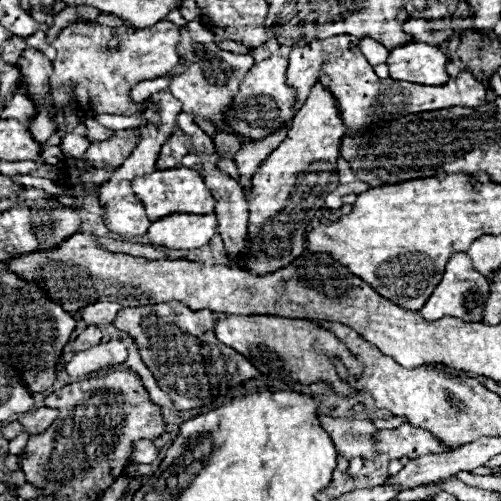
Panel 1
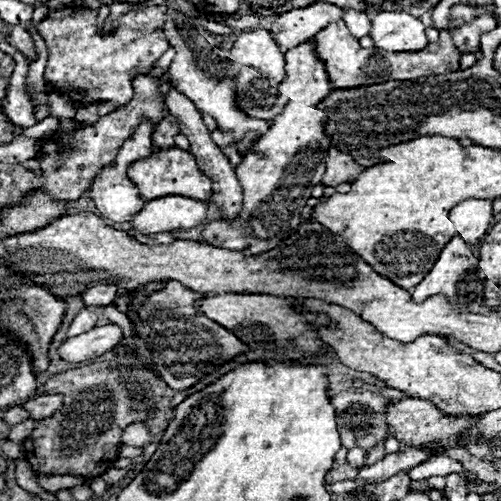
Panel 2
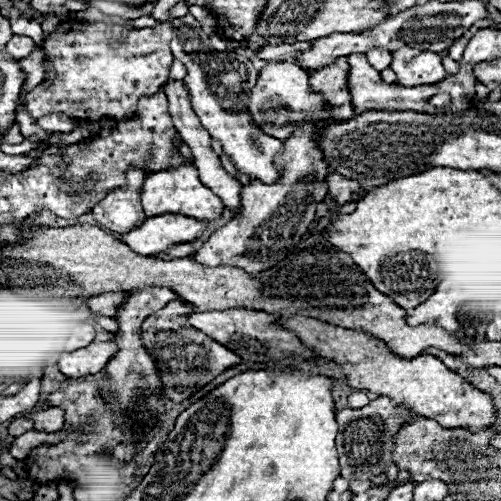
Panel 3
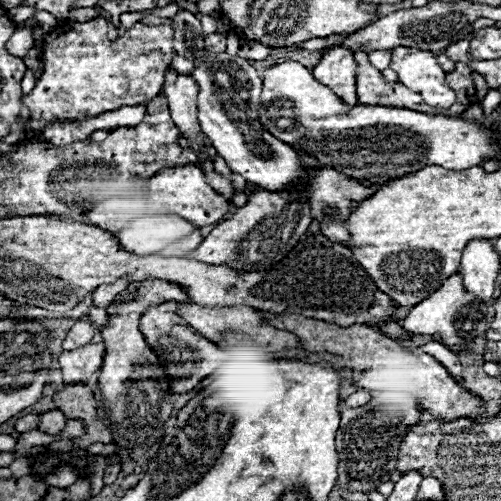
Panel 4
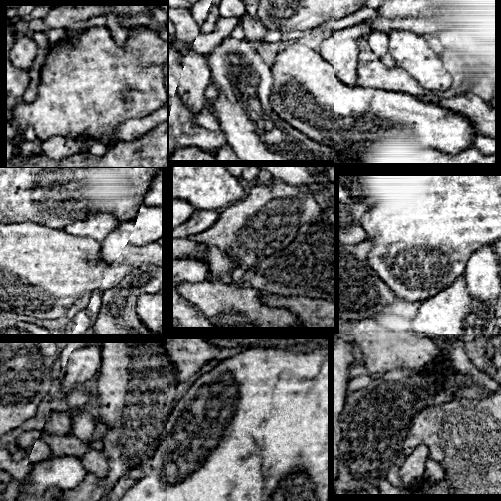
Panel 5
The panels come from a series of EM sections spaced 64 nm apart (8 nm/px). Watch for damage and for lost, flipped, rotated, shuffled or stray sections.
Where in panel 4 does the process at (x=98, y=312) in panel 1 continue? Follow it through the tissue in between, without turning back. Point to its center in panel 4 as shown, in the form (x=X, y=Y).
(x=103, y=296)

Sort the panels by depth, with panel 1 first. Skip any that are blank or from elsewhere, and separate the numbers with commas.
1, 2, 3, 4, 5

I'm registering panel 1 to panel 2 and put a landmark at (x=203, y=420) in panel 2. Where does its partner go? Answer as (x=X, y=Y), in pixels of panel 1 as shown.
(x=203, y=437)

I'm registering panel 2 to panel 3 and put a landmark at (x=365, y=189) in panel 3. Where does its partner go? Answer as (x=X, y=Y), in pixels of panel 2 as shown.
(x=360, y=169)

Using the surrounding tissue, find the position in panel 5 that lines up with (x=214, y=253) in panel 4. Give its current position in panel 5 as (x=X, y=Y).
(x=224, y=236)

